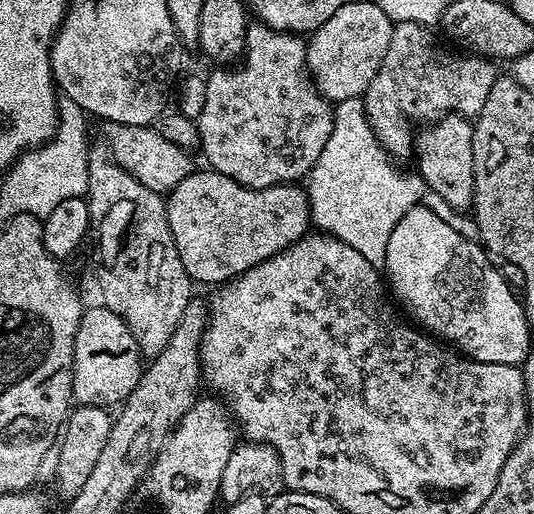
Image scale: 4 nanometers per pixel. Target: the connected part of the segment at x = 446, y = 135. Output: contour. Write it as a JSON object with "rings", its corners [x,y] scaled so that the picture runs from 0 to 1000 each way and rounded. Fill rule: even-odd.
{"rings":[[[833,224],[828,232],[794,245],[779,261],[773,280],[775,315],[785,315],[781,335],[794,348],[805,377],[824,379],[833,393],[867,411],[890,393],[886,360],[886,259],[880,230],[863,224]]]}

